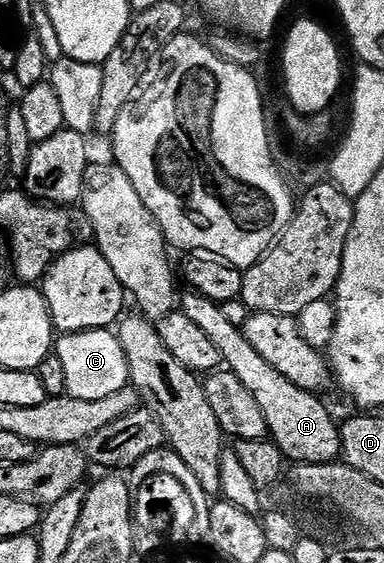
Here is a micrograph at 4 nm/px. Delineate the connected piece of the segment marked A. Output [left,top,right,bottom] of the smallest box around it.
[181,291,343,465]

